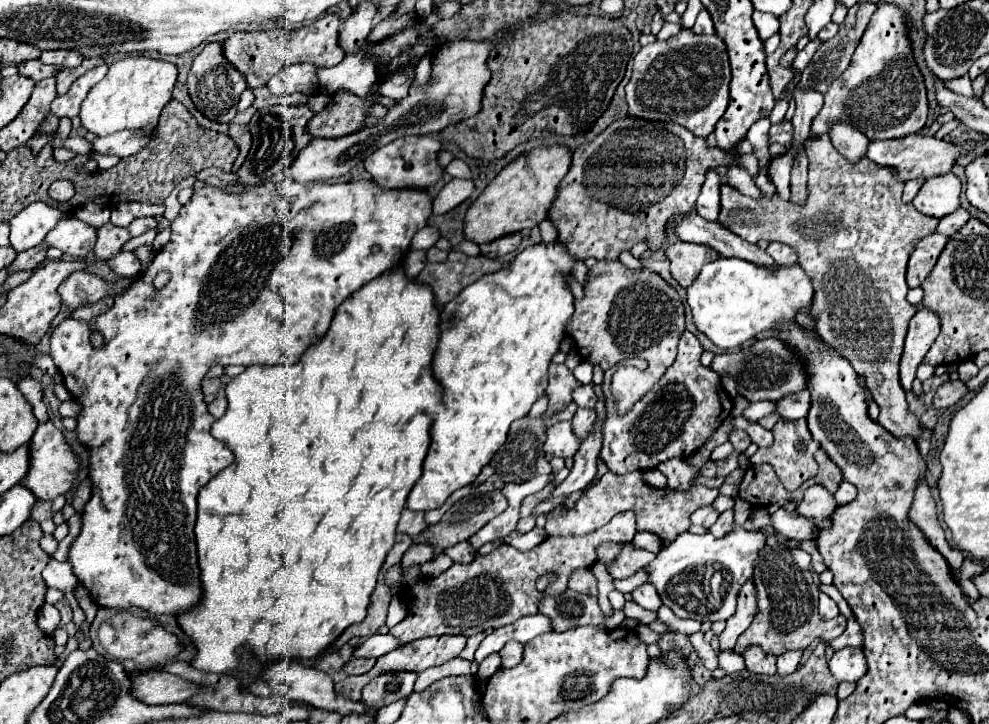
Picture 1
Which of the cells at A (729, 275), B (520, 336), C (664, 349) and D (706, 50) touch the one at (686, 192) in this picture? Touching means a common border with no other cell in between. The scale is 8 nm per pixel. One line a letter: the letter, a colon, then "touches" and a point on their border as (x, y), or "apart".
A: apart
B: touches (567, 250)
C: touches (607, 260)
D: touches (668, 122)

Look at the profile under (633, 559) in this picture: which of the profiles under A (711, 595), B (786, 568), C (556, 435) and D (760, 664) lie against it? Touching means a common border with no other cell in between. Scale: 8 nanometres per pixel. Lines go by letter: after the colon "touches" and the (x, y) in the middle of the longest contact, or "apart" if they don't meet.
A: touches (651, 560)
B: apart
C: apart
D: apart

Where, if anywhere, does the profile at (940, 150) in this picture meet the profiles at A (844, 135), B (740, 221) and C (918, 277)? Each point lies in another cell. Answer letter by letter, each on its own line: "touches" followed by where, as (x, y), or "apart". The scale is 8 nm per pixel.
A: touches (867, 148)
B: touches (886, 166)
C: apart

